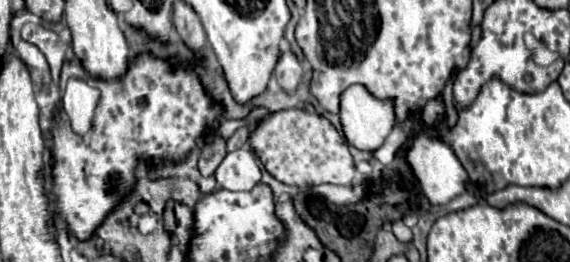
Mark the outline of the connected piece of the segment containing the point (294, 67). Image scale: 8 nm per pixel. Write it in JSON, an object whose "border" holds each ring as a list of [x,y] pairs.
{"border":[[[286,52],[286,54],[280,56],[280,60],[278,60],[274,72],[276,72],[278,84],[280,84],[288,94],[292,94],[292,92],[298,88],[300,80],[302,80],[302,66],[300,66],[300,62],[296,60],[296,56],[294,56],[292,52]]]}

